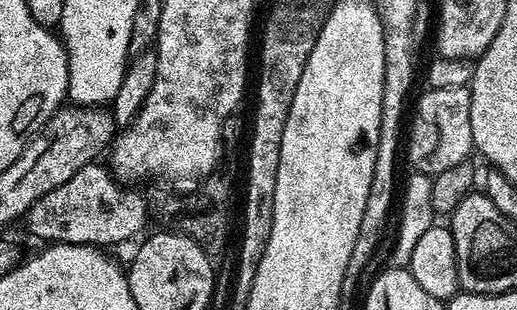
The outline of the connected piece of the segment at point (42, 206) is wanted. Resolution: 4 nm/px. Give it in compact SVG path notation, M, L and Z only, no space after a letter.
M99 162L87 163L70 177L70 181L58 185L58 189L50 189L46 197L39 199L26 216L29 233L48 239L44 241L49 244L73 243L101 249L134 238L148 223L149 200L132 188L135 186L125 185L117 179L107 166L100 166Z

